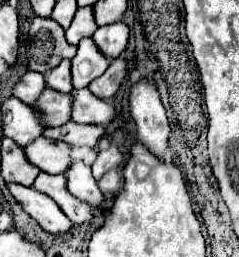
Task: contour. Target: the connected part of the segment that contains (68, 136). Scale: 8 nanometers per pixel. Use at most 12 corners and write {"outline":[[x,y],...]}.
{"outline":[[67,122],[43,136],[71,148],[95,148],[103,126]]}

